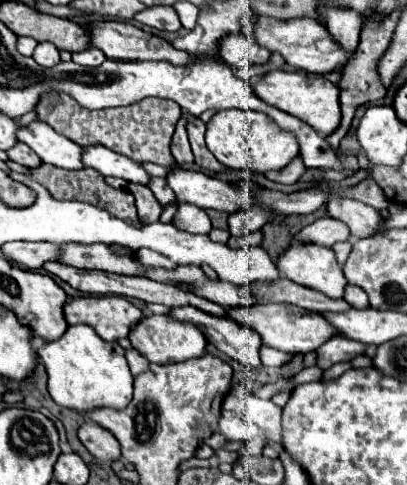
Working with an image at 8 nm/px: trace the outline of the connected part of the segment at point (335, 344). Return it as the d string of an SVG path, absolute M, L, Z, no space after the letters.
M345 335L333 336L323 345L316 349L318 353L318 367L328 369L338 361L350 361L356 355L362 355L368 345L362 345L360 341L350 341Z

